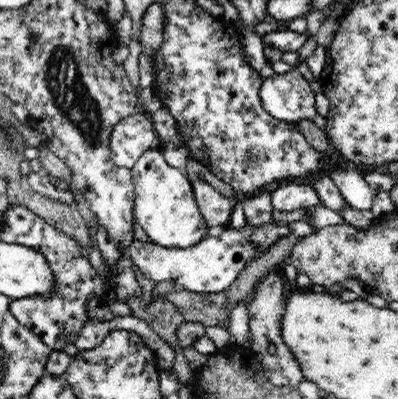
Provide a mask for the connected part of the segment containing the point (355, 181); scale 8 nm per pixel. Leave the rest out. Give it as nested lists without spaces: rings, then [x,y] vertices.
[[[330,170],[329,178],[337,185],[349,207],[357,210],[371,210],[377,192],[365,182],[358,171]]]

